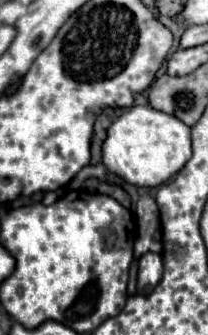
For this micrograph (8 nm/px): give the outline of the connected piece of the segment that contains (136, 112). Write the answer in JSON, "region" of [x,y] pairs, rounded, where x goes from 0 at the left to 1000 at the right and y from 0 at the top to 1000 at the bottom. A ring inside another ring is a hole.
{"region":[[[639,313],[524,373],[486,451],[495,493],[601,546],[659,558],[755,558],[803,546],[909,481],[918,385],[861,355],[832,355],[832,343],[726,319]]]}

